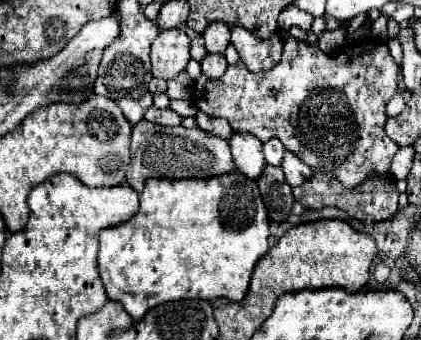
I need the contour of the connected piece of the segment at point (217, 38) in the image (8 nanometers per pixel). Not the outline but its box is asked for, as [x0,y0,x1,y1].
[204,21,230,53]

